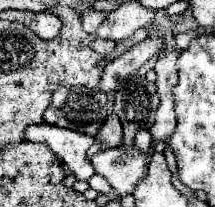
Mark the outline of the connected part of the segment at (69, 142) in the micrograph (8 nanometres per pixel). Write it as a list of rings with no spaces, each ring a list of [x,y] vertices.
[[[43,122],[43,124],[27,128],[25,138],[29,142],[47,144],[55,152],[55,156],[71,170],[71,174],[75,174],[77,180],[89,180],[95,174],[93,164],[87,158],[87,150],[95,142],[93,136],[55,128]]]

